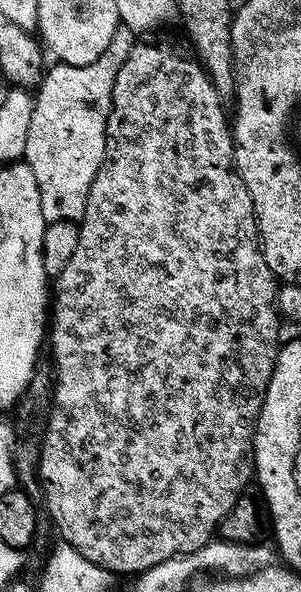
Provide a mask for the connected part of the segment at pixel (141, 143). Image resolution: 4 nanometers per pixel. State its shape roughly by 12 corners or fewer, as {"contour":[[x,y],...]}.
{"contour":[[149,40],[53,279],[37,482],[144,574],[253,482],[277,279]]}

